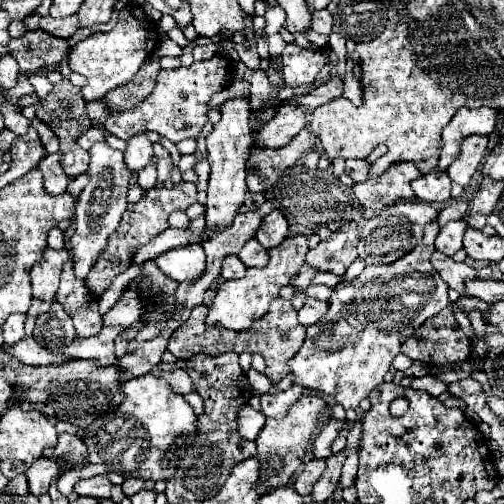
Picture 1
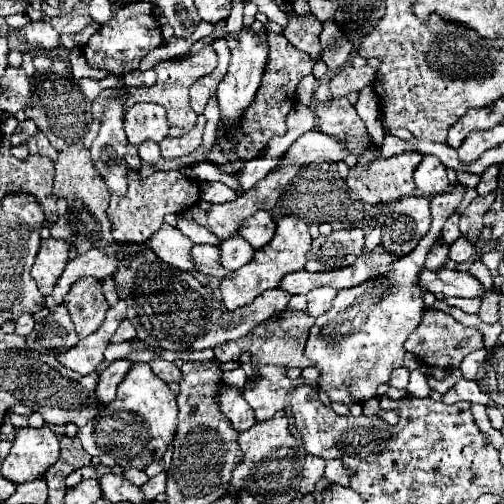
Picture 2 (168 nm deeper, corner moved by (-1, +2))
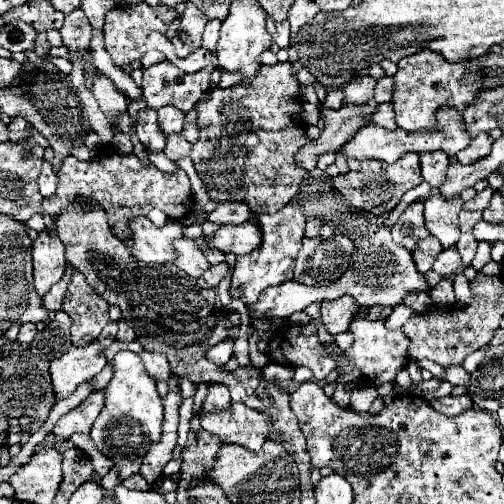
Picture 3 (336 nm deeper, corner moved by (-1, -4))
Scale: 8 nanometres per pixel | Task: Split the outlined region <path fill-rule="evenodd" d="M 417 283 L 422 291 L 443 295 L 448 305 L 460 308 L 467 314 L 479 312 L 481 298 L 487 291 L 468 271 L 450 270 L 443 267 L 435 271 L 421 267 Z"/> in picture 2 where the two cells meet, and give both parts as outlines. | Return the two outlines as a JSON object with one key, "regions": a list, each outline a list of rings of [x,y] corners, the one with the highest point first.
{"regions":[[[[421,267],[417,283],[422,291],[428,291],[444,297],[483,298],[486,291],[480,281],[467,271],[439,268],[431,271]]],[[[445,297],[446,303],[452,307],[460,308],[467,314],[477,314],[481,306],[481,299],[475,298],[461,298],[461,297]]]]}

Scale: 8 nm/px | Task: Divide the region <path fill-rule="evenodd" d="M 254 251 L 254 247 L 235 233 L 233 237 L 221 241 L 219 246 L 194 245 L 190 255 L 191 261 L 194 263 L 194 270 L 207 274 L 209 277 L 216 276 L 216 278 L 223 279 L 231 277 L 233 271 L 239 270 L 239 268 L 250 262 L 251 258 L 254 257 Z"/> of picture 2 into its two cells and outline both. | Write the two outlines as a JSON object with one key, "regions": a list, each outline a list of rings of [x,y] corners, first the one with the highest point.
{"regions":[[[[237,233],[219,243],[219,266],[228,271],[235,271],[245,266],[254,257],[254,247],[250,246]]],[[[194,245],[190,251],[191,261],[194,263],[194,270],[207,274],[209,277],[229,278],[233,271],[228,271],[219,266],[220,247],[212,245]]]]}

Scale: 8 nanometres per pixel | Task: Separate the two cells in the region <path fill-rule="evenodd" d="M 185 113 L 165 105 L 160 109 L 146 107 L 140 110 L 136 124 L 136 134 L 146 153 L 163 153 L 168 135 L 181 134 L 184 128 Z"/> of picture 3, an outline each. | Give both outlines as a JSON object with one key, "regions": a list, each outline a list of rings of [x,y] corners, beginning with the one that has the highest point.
{"regions":[[[[165,105],[157,109],[157,123],[161,128],[163,135],[168,137],[171,134],[181,134],[184,128],[185,113],[174,108],[174,106]]],[[[146,107],[140,110],[136,124],[136,134],[146,150],[146,153],[163,153],[166,136],[163,135],[157,123],[157,111]]]]}

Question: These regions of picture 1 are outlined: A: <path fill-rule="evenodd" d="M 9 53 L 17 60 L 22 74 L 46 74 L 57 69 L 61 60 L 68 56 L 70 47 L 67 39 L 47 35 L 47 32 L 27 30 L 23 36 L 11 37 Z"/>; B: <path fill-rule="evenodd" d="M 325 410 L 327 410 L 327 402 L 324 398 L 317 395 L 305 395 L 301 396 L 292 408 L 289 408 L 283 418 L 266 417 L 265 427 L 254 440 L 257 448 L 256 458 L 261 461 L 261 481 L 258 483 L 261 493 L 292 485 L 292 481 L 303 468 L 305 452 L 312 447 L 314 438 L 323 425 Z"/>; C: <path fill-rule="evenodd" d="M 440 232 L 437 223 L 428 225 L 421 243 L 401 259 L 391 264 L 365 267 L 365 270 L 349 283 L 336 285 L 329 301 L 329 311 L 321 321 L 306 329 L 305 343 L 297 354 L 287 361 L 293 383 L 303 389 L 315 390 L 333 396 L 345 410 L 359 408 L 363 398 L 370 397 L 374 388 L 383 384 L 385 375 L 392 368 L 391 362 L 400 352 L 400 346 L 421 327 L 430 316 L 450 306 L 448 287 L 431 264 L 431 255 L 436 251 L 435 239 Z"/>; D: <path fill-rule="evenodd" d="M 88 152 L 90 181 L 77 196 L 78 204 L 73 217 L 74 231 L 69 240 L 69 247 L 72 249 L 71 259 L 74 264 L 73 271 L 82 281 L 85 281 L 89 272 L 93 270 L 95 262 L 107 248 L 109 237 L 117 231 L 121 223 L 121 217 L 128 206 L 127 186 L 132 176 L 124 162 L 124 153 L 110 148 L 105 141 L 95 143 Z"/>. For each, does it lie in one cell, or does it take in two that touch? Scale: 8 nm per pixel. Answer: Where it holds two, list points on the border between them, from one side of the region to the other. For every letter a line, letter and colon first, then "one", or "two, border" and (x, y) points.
A: one
B: one
C: one
D: one

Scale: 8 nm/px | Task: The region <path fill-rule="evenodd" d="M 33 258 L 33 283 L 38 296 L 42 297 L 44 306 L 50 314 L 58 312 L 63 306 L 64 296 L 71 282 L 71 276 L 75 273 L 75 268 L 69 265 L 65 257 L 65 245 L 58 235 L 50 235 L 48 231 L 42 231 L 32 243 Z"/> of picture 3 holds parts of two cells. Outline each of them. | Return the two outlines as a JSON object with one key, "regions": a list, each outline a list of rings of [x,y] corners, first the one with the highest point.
{"regions":[[[[42,231],[32,243],[33,283],[38,296],[43,297],[53,284],[63,278],[67,261],[65,245],[58,235]]],[[[68,264],[63,274],[63,278],[58,281],[57,284],[53,284],[47,294],[42,297],[43,304],[46,306],[50,314],[61,310],[64,296],[66,295],[66,290],[68,289],[68,283],[71,282],[71,276],[74,273],[74,266]]]]}

